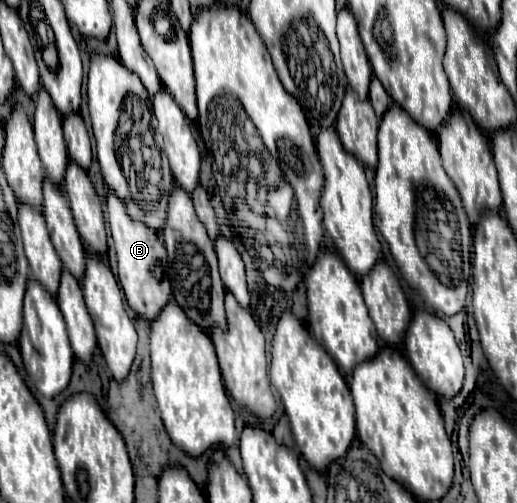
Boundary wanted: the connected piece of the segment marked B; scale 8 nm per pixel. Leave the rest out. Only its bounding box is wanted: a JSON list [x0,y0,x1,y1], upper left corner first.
[106,192,170,320]

